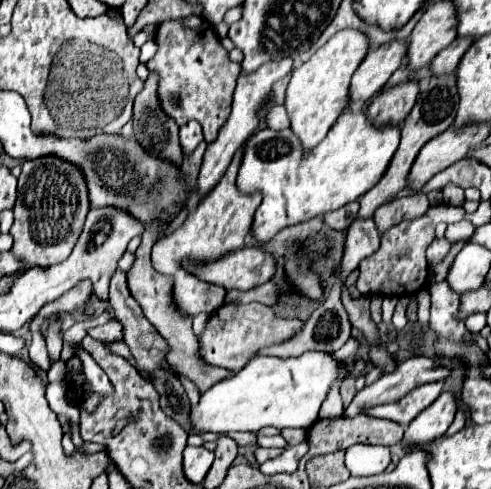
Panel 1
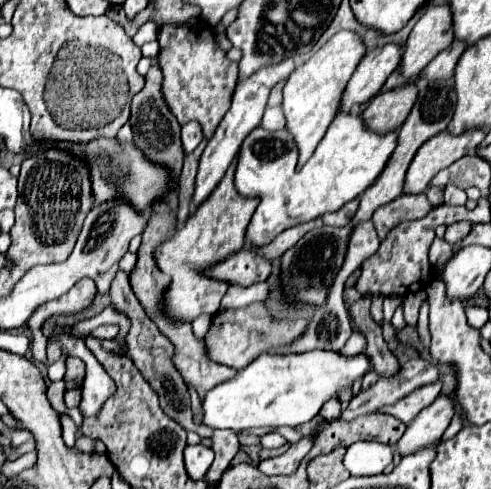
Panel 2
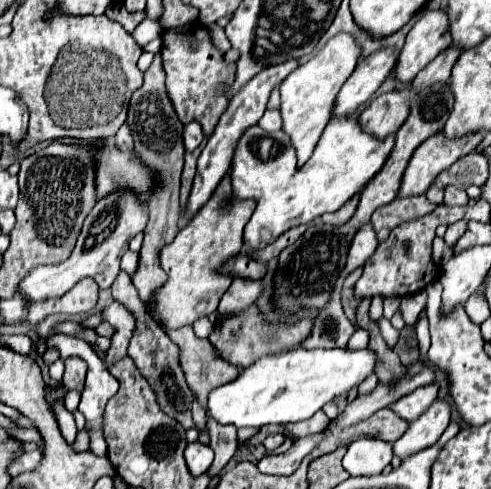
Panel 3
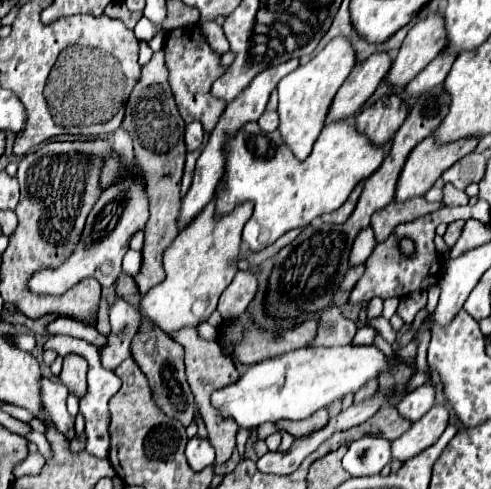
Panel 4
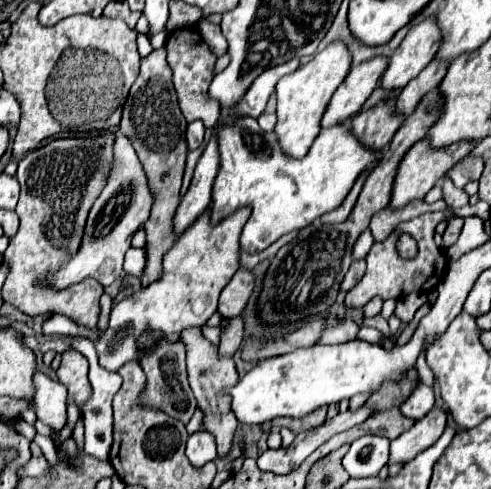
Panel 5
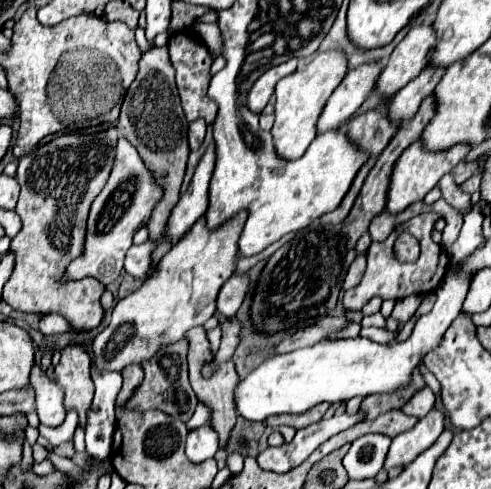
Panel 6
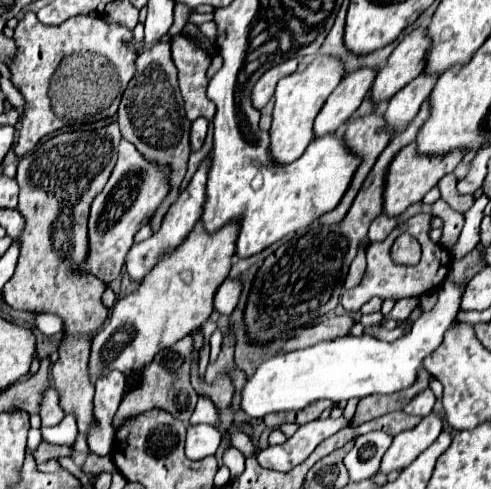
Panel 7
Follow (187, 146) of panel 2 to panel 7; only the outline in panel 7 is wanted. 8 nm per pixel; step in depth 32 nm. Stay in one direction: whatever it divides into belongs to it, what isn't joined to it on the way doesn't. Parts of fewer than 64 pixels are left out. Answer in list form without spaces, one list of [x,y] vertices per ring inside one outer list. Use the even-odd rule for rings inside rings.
[[[198,118],[192,122],[192,128],[190,128],[190,146],[192,150],[200,150],[204,138],[206,138],[206,130],[208,130],[208,120],[204,118]]]

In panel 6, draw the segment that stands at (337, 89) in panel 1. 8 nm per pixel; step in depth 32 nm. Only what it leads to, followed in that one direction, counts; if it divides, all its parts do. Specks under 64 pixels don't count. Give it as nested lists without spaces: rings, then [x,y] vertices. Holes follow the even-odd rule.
[[[330,48],[326,52],[316,54],[308,66],[284,76],[276,84],[276,122],[272,128],[272,136],[276,142],[276,150],[282,158],[296,160],[304,156],[310,142],[318,134],[316,130],[318,116],[324,110],[330,94],[344,80],[346,72],[348,72],[346,54],[340,48]]]

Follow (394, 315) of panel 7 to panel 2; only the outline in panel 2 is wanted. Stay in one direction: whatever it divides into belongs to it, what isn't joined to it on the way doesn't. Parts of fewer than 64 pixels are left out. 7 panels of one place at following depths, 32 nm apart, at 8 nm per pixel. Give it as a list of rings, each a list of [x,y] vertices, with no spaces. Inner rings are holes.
[[[425,290],[417,293],[407,294],[403,299],[403,312],[407,325],[416,326],[418,321],[419,310],[423,301],[427,298]]]

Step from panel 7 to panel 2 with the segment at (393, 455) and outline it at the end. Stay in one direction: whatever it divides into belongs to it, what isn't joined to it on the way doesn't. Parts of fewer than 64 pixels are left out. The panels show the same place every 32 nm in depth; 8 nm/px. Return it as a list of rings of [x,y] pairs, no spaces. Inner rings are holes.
[[[438,396],[434,404],[424,408],[406,428],[404,436],[396,444],[400,454],[412,454],[416,450],[436,444],[454,416],[454,402],[450,396]]]

